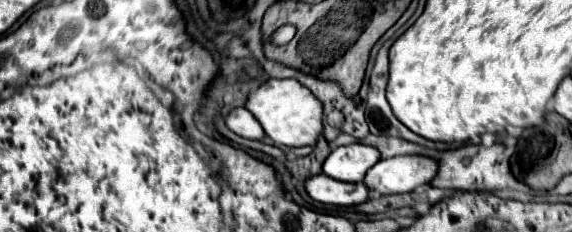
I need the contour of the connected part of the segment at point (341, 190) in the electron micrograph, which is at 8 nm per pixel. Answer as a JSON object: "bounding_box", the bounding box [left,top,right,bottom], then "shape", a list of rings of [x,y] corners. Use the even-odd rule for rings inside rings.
{"bounding_box":[305,173,369,207],"shape":[[[325,173],[309,177],[305,181],[305,189],[315,201],[341,205],[341,207],[359,205],[369,197],[369,189],[363,183],[341,183],[341,181],[329,179]]]}

